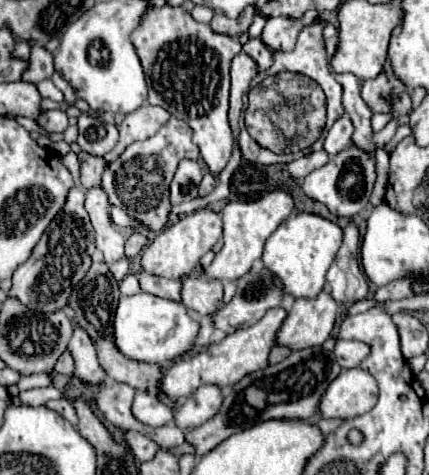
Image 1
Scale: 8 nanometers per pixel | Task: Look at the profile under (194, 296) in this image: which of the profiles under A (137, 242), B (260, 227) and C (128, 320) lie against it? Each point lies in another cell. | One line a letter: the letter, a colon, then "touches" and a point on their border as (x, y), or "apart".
A: apart
B: touches (213, 278)
C: touches (185, 306)

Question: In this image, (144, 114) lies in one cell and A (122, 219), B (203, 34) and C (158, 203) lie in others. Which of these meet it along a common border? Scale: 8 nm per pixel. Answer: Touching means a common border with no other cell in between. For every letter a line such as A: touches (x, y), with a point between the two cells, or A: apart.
A: apart
B: touches (161, 107)
C: touches (130, 145)

